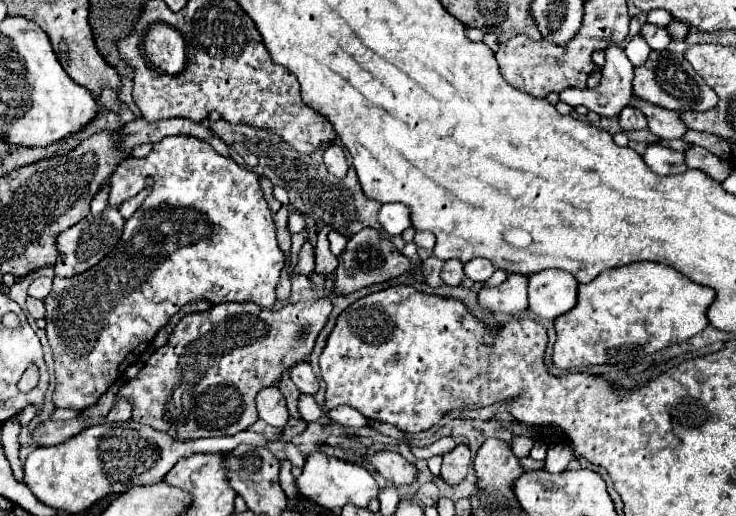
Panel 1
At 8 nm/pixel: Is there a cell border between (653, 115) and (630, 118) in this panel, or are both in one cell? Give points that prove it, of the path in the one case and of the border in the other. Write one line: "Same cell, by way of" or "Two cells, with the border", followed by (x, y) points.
Two cells, with the border (629, 106), (638, 109), (643, 115), (645, 115), (648, 121), (648, 127)

